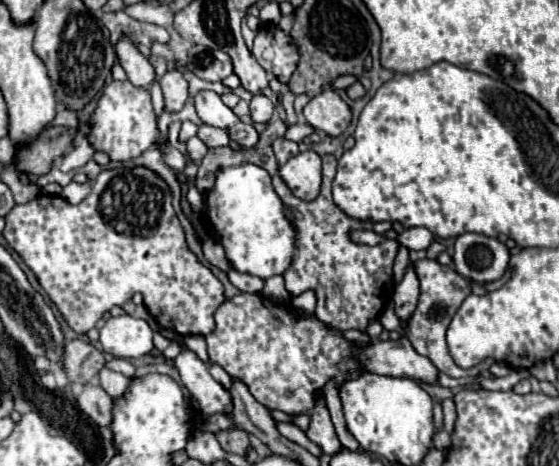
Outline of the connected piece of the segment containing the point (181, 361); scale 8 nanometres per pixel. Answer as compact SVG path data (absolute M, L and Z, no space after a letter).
M183 351L175 359L175 367L181 373L181 379L189 393L199 401L201 411L211 415L211 413L221 413L225 417L233 417L233 397L231 391L227 391L221 383L217 383L211 375L209 369L203 361L197 359L193 351Z

